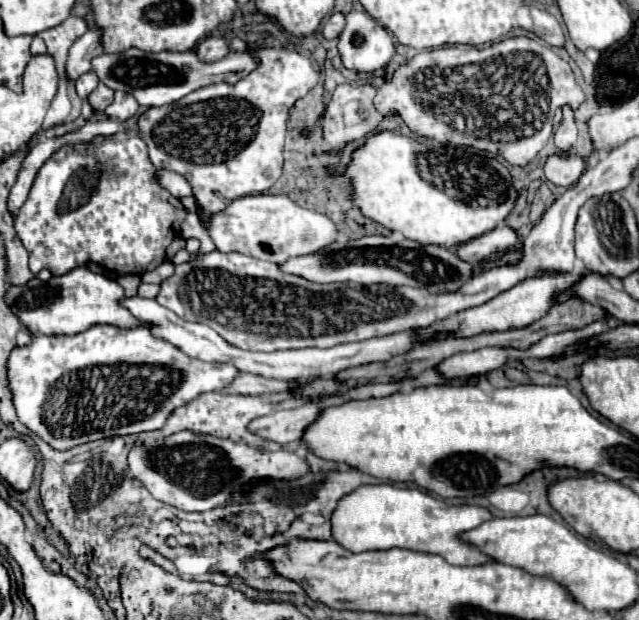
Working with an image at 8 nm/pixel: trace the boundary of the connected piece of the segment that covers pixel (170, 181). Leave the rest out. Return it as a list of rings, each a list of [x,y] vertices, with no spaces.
[[[158,170],[158,178],[160,178],[160,184],[174,196],[192,196],[192,186],[190,182],[186,182],[186,178],[182,178],[180,174],[174,174],[172,170]]]

